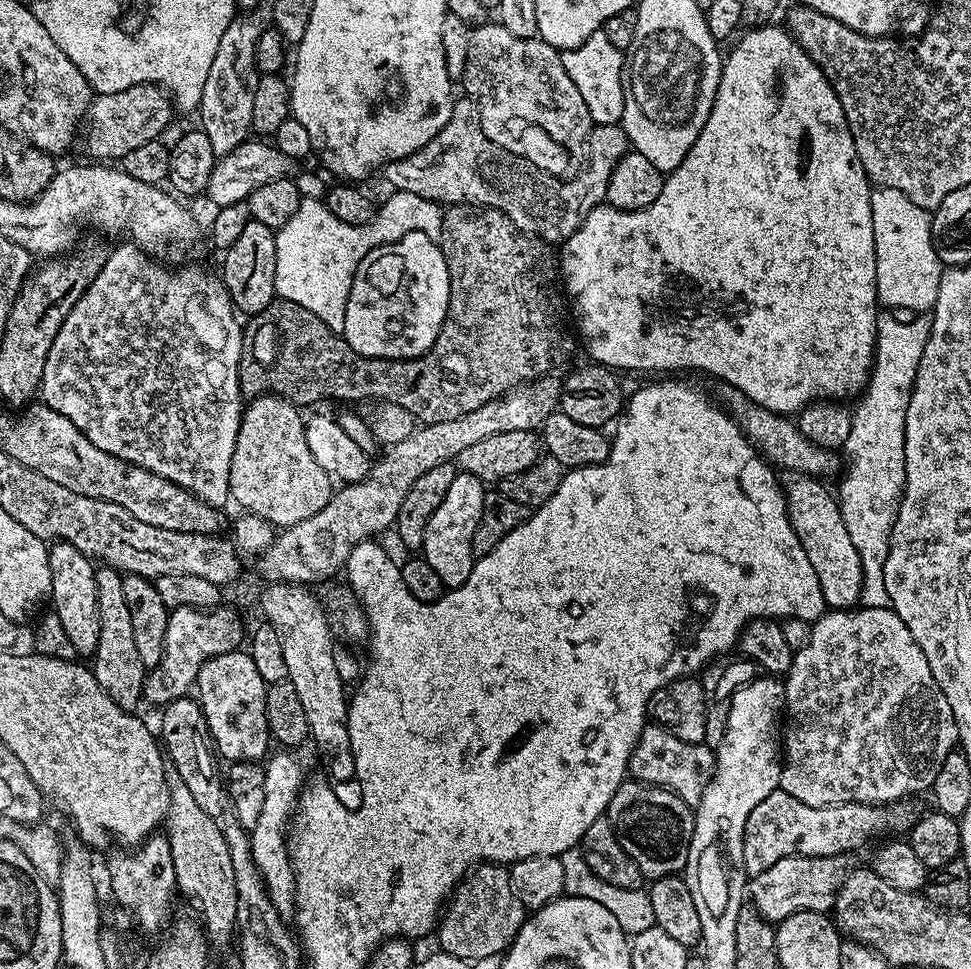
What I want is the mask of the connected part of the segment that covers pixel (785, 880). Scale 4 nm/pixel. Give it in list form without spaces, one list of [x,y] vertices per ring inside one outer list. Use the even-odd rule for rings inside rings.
[[[847,855],[782,858],[778,862],[774,862],[768,870],[762,870],[762,874],[751,877],[751,907],[759,912],[761,920],[768,920],[773,924],[784,921],[794,913],[827,913],[835,907],[836,892],[849,867],[848,860]]]

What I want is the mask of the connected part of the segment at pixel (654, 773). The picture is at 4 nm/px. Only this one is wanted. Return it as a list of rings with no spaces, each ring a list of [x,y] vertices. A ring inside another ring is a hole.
[[[655,722],[644,727],[632,751],[632,757],[628,759],[631,779],[658,788],[667,788],[690,806],[700,803],[706,786],[712,781],[715,769],[716,753],[707,744],[682,742],[682,738],[674,738],[670,730]]]

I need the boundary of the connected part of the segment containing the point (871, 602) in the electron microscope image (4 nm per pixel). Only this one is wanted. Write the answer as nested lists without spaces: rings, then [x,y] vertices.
[[[888,310],[877,315],[872,371],[868,373],[868,382],[862,395],[855,401],[857,404],[851,413],[849,438],[842,449],[843,455],[848,455],[849,460],[846,460],[846,467],[839,477],[838,501],[842,522],[846,524],[846,532],[850,534],[864,571],[859,603],[865,608],[889,607],[884,562],[892,521],[896,519],[896,509],[906,478],[906,406],[910,402],[912,383],[918,374],[918,362],[922,362],[922,350],[928,341],[929,323],[929,317],[924,314],[918,314],[914,322],[907,324],[896,322]]]

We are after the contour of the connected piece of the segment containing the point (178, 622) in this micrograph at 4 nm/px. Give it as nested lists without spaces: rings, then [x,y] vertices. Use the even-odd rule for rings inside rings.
[[[218,606],[214,609],[197,609],[192,607],[178,607],[171,609],[171,612],[168,615],[168,622],[167,622],[167,628],[166,628],[166,642],[163,643],[163,654],[162,654],[162,661],[159,662],[158,666],[154,669],[151,669],[146,675],[144,679],[144,700],[147,703],[152,704],[160,704],[159,706],[166,706],[169,701],[180,699],[184,695],[187,695],[194,687],[196,683],[196,678],[198,676],[198,670],[201,669],[201,666],[205,664],[206,661],[208,661],[212,657],[217,657],[218,654],[226,654],[230,652],[237,651],[243,644],[241,644],[243,638],[245,641],[246,638],[246,632],[244,636],[244,626],[242,624],[242,620],[239,616],[239,614],[230,609],[230,608],[224,608],[225,606]]]

